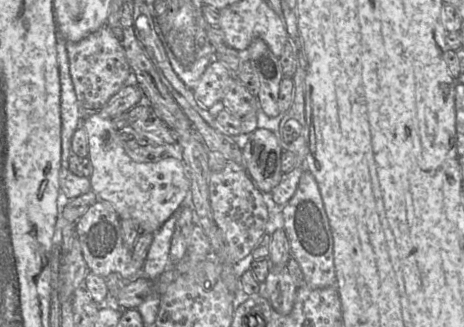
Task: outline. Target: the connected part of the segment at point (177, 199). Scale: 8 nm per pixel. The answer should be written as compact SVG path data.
M99 113L84 115L81 126L87 134L88 158L92 165L92 174L89 177L91 190L95 192L98 200L107 203L120 219L133 219L138 223L140 232L154 234L184 203L189 201L190 182L182 161L173 157L148 163L132 160L124 150L112 118L101 117Z

